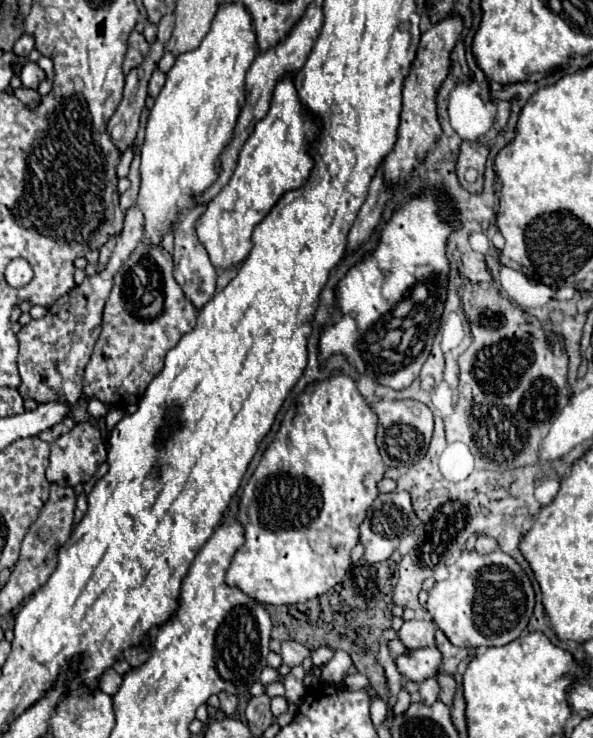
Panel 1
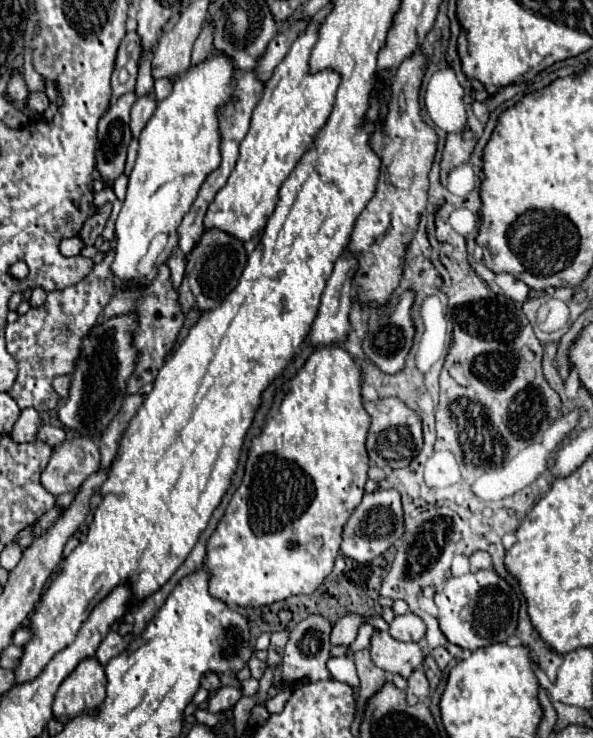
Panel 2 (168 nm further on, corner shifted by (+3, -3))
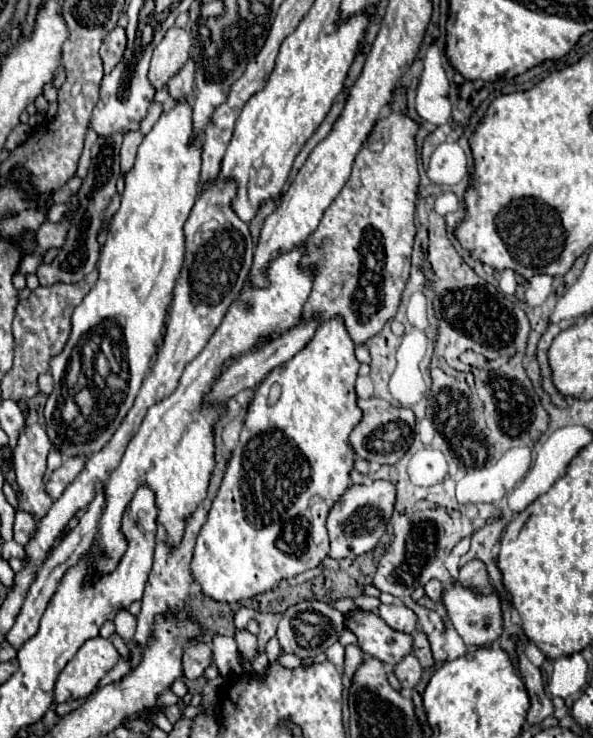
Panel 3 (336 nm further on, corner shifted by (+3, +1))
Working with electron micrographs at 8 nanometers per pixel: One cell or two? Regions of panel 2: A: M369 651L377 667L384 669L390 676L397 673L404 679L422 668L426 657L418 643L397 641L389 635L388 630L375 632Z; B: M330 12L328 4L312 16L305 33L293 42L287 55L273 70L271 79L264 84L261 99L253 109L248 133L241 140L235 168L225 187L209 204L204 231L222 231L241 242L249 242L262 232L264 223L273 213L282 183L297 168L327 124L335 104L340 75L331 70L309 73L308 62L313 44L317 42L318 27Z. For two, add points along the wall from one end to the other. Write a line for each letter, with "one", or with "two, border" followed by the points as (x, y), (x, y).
A: one
B: one

